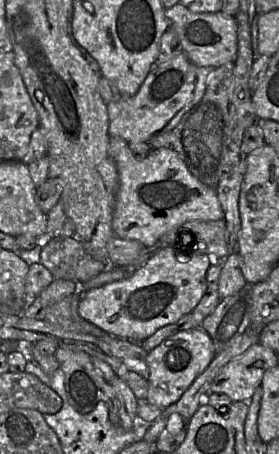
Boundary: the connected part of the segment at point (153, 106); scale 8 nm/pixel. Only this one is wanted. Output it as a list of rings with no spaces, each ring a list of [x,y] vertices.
[[[184,52],[166,62],[155,63],[136,95],[107,104],[109,136],[137,143],[149,142],[157,134],[172,131],[184,114],[202,99],[207,76],[214,68],[194,65]]]

